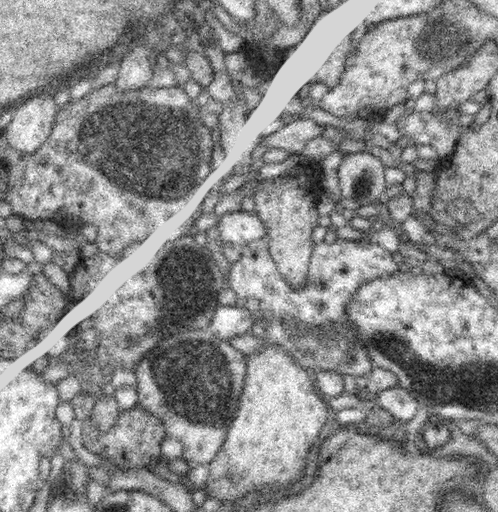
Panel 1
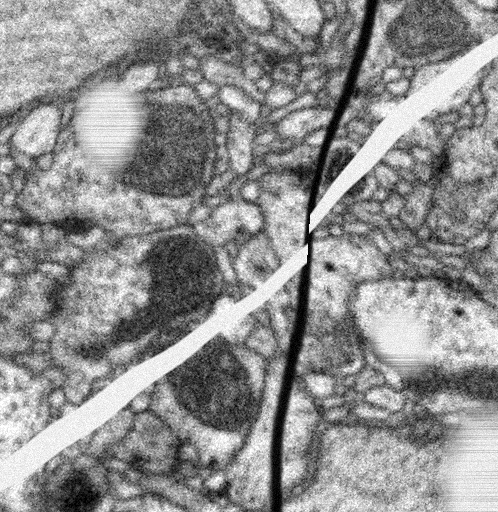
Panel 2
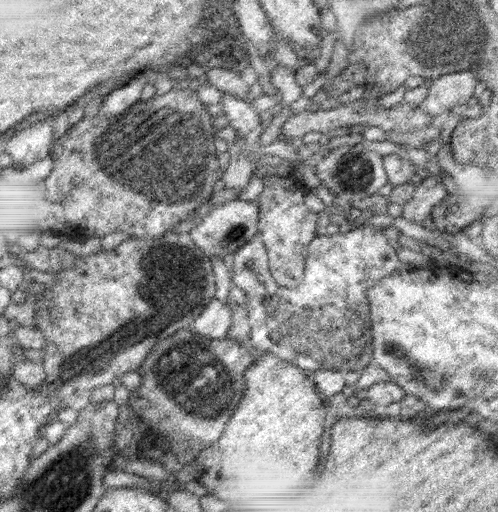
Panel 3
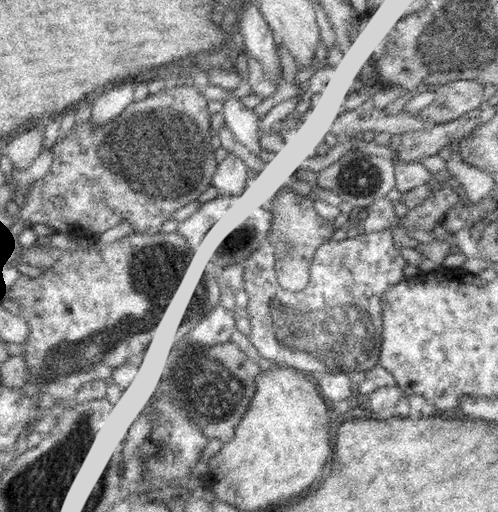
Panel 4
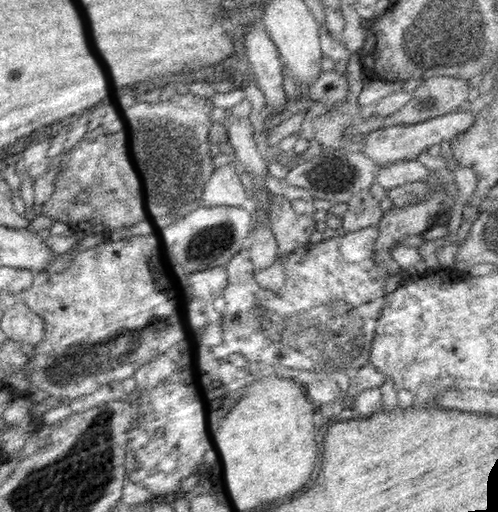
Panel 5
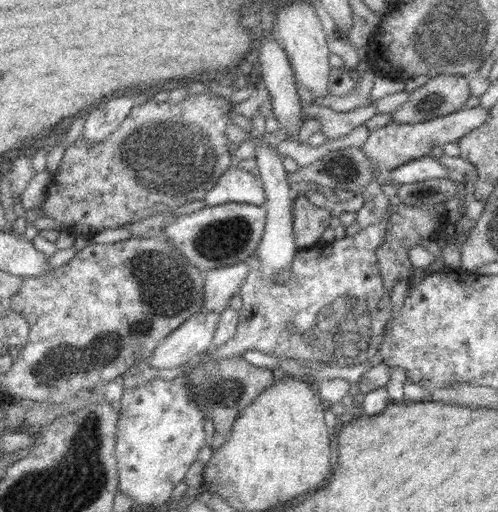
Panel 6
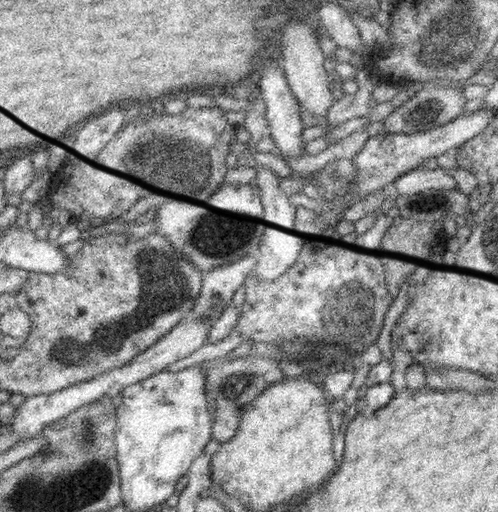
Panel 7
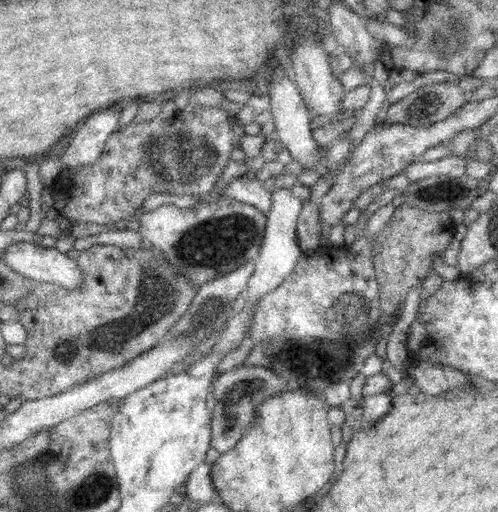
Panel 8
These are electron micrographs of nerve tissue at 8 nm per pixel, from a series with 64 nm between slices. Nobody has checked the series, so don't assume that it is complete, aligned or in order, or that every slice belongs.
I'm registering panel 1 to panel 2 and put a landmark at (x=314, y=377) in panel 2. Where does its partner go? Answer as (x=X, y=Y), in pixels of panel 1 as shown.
(x=328, y=379)

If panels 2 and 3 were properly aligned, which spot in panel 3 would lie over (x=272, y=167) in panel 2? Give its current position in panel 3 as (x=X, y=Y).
(x=268, y=170)

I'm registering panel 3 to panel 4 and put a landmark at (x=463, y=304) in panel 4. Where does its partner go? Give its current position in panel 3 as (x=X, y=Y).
(x=458, y=301)

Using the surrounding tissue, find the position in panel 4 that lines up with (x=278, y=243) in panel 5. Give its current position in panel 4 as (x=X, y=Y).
(x=301, y=244)

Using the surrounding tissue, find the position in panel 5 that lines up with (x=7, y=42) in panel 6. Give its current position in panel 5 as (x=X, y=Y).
(x=23, y=37)

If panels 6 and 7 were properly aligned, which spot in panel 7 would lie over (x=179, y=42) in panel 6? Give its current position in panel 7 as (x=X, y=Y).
(x=176, y=49)

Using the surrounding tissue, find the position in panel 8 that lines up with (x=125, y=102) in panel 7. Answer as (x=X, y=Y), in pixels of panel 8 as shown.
(x=128, y=94)

